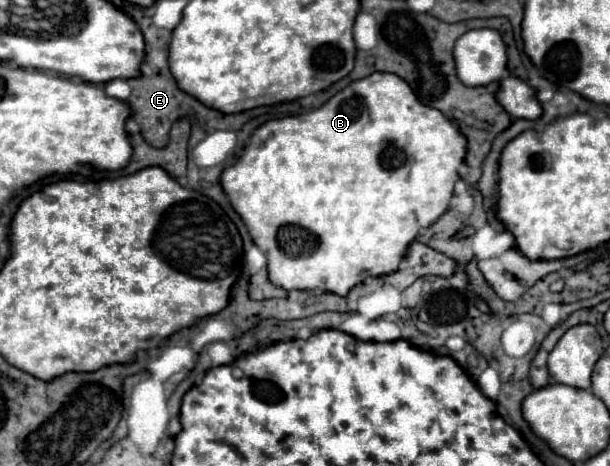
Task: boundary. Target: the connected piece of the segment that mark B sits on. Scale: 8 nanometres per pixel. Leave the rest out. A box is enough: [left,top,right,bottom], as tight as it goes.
[220,72,468,296]

